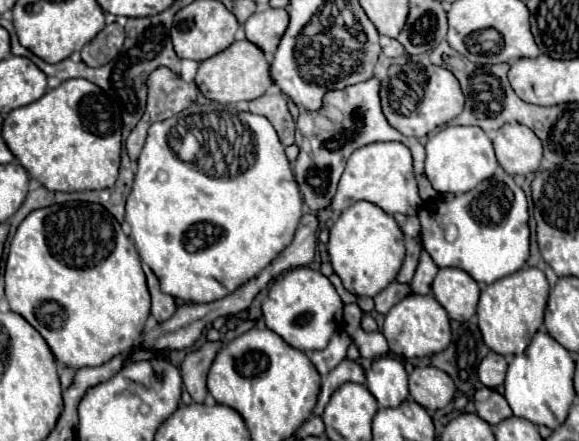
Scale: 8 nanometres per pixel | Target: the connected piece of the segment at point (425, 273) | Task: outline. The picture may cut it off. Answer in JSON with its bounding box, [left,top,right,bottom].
[411,251,439,295]

